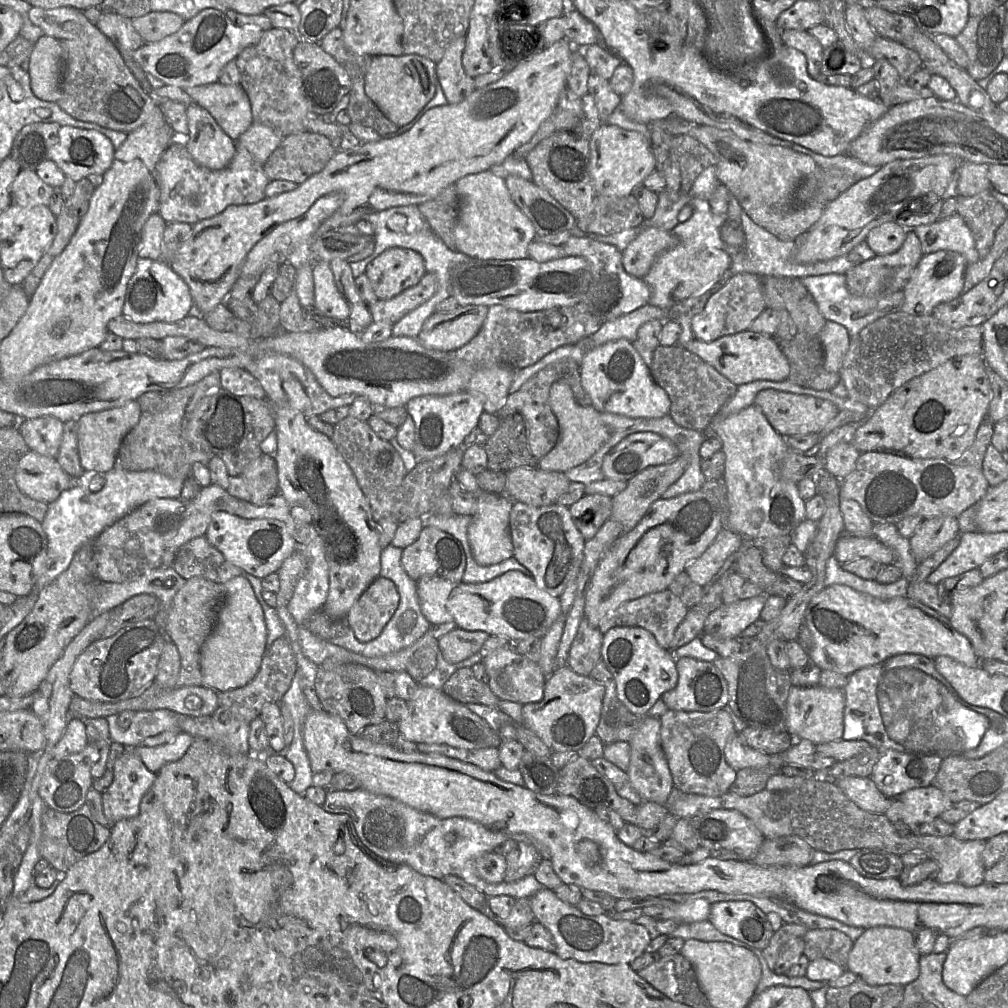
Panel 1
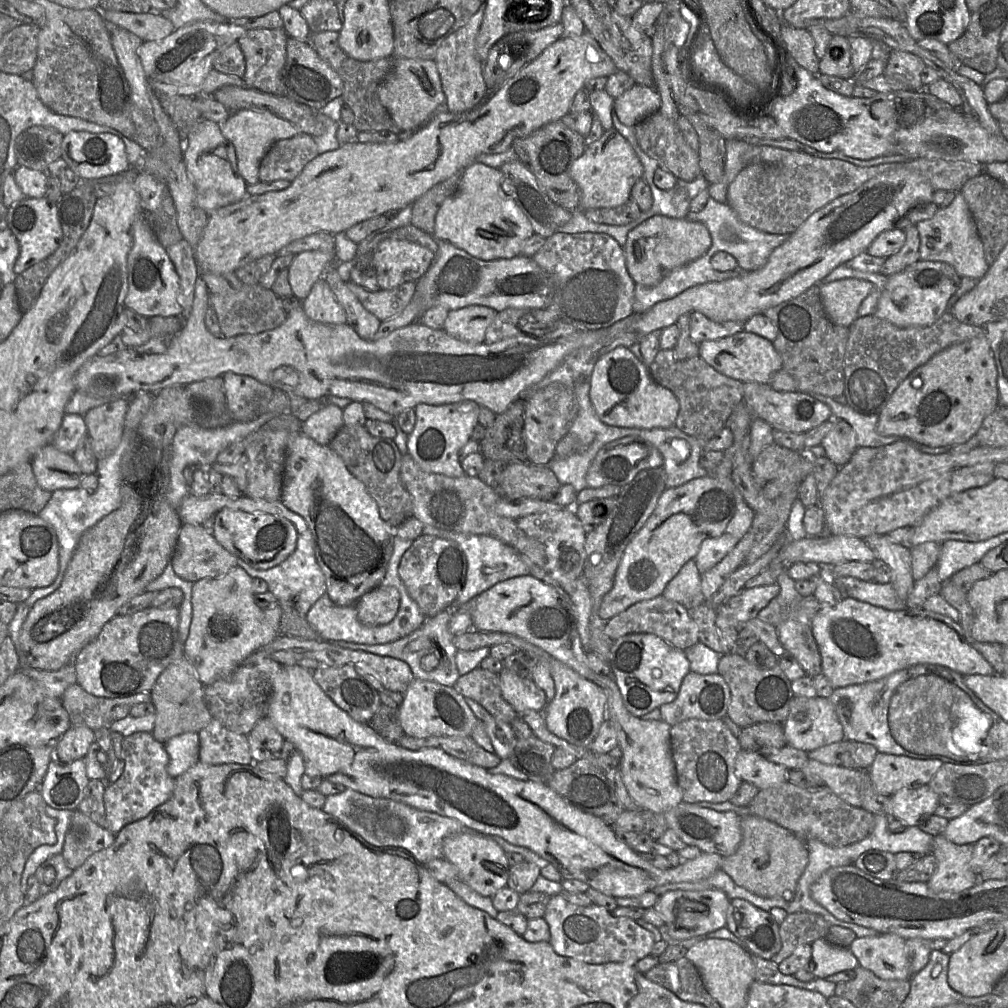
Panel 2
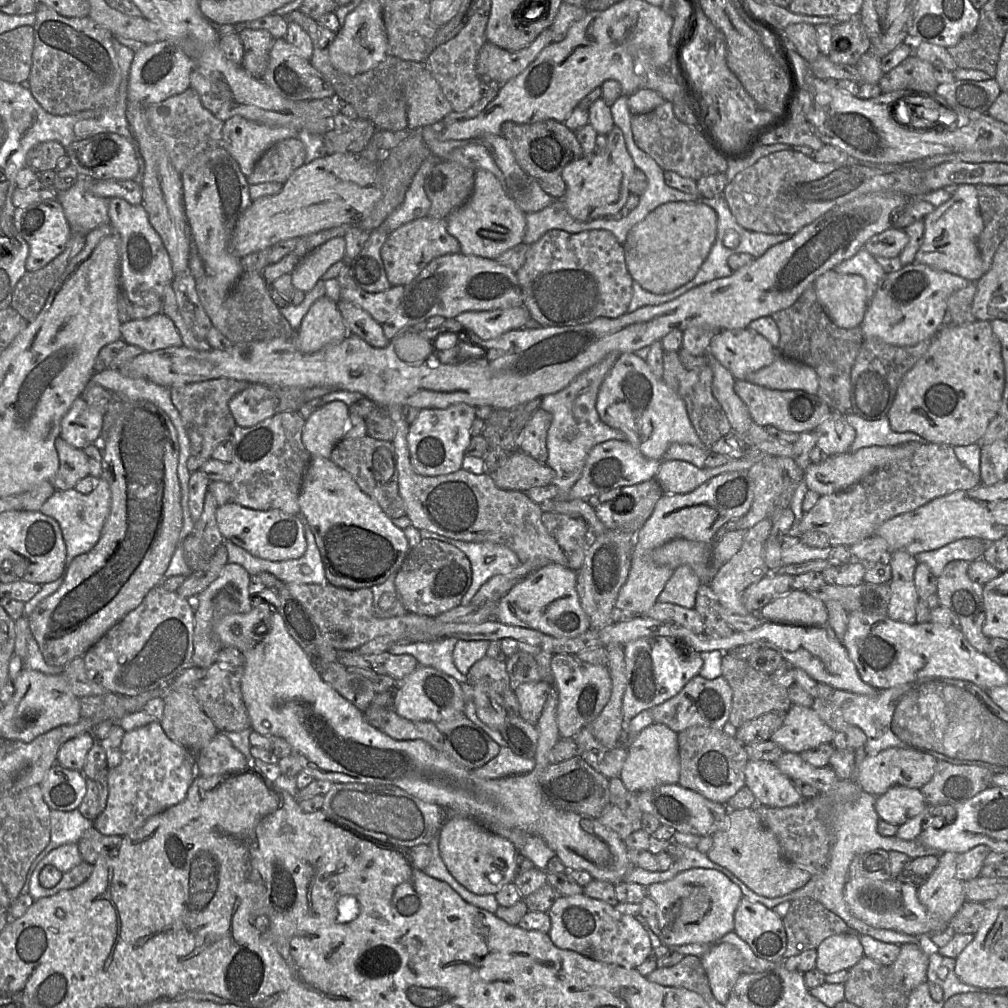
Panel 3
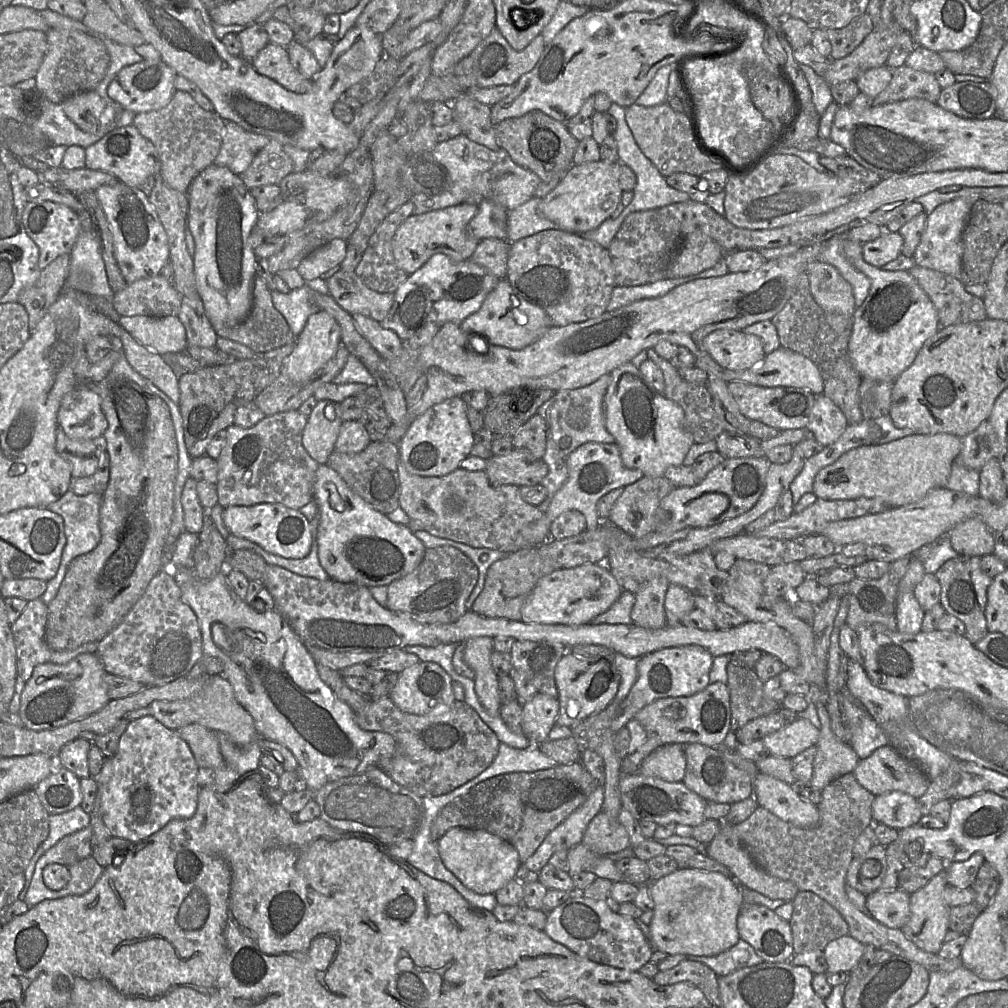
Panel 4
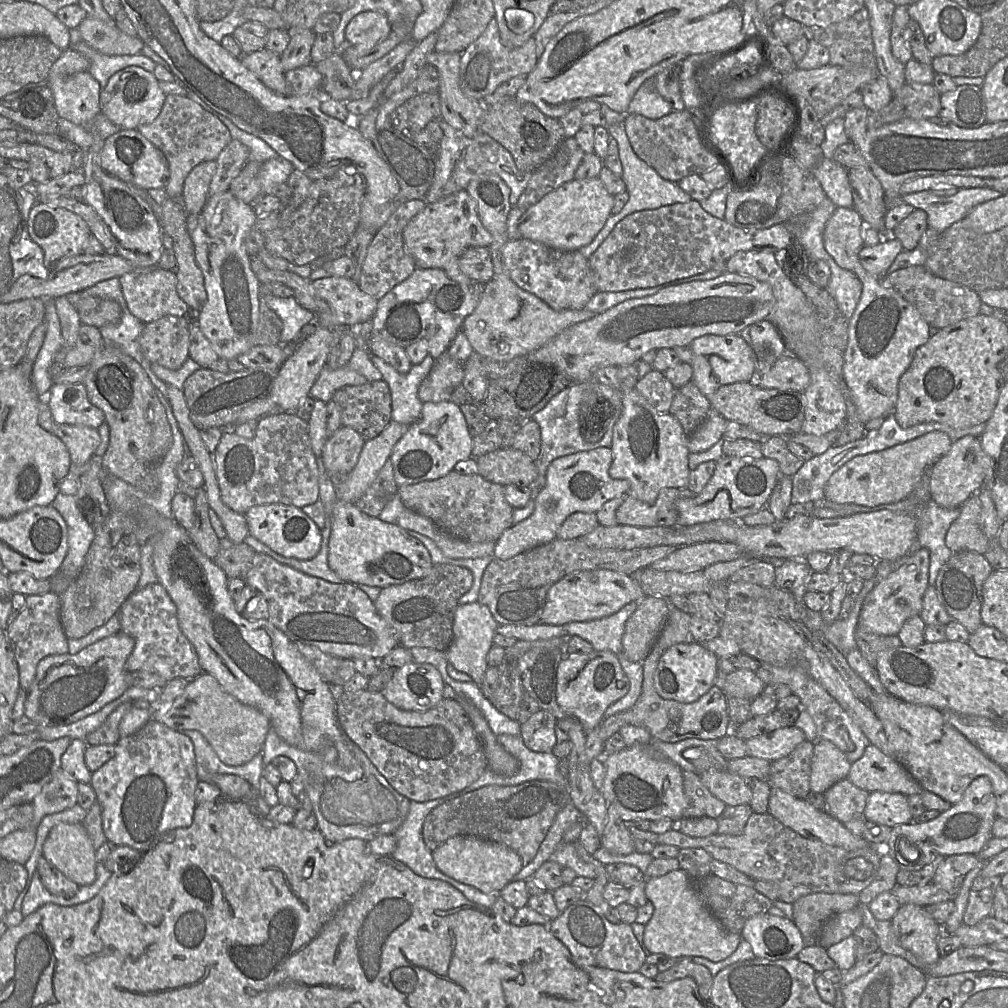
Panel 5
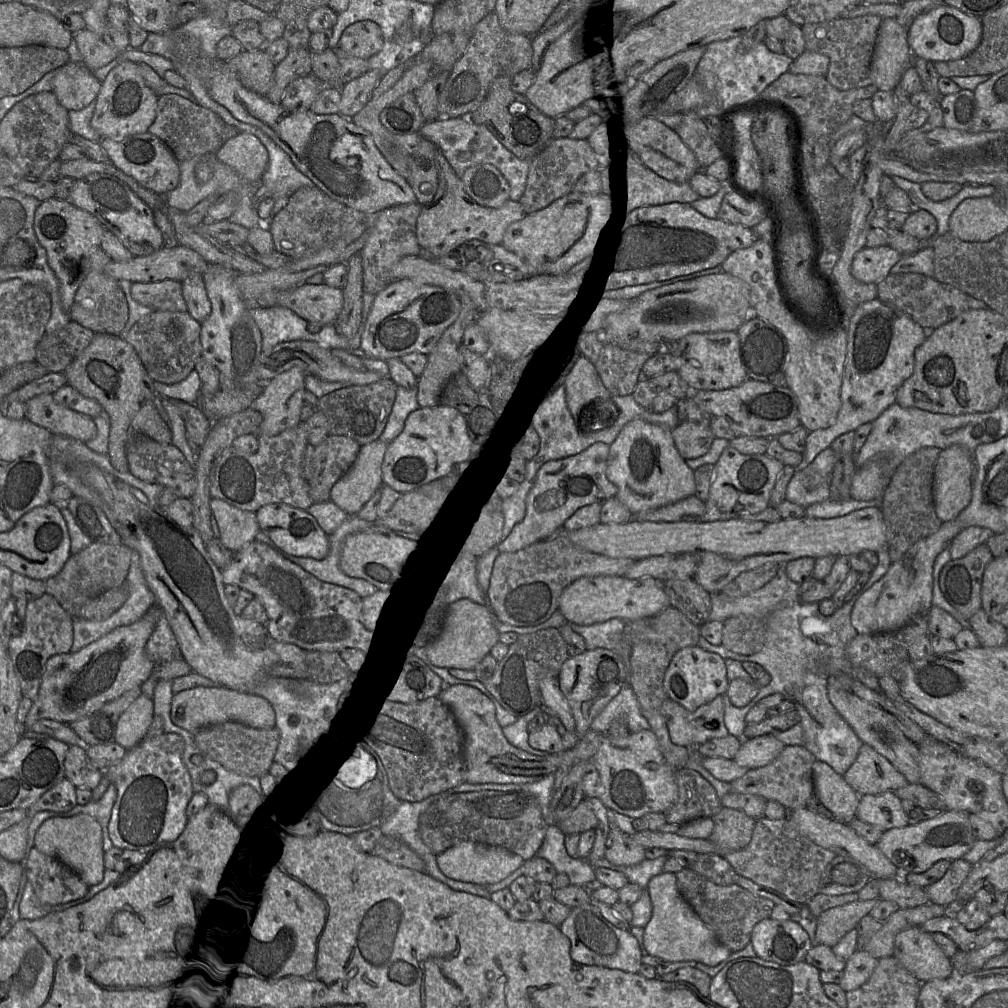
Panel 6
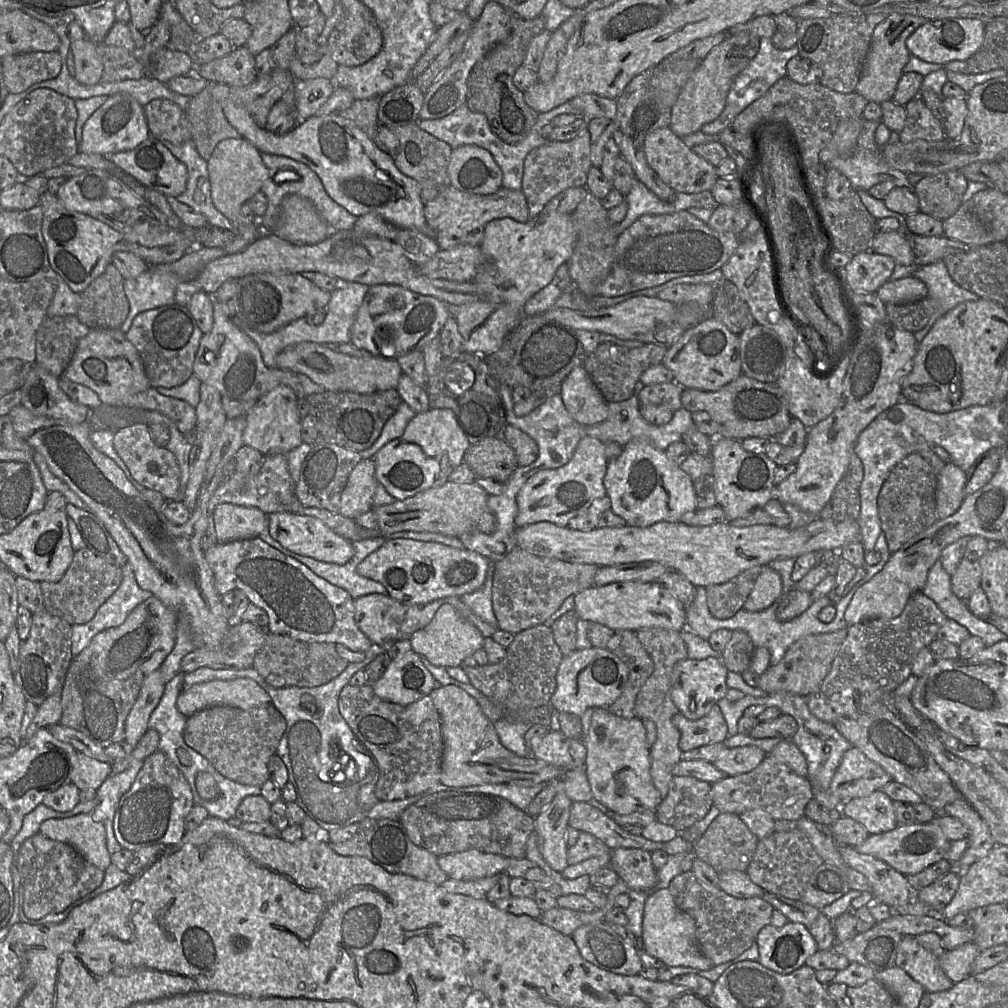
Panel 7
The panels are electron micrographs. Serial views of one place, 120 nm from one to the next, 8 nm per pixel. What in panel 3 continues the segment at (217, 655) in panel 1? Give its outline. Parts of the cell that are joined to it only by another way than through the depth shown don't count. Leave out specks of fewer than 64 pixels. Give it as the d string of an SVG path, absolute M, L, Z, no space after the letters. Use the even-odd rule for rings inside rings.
M227 562L219 576L194 598L192 666L206 668L216 662L221 643L214 632L215 617L229 613L248 613L252 608L248 587L250 574L239 564Z

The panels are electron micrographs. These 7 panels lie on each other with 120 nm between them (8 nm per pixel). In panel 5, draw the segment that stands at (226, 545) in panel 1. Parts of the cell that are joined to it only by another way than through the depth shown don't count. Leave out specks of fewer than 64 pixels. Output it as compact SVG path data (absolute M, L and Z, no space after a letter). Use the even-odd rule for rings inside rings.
M262 504L251 507L244 516L249 535L284 557L309 560L320 550L321 529L300 507L286 504Z

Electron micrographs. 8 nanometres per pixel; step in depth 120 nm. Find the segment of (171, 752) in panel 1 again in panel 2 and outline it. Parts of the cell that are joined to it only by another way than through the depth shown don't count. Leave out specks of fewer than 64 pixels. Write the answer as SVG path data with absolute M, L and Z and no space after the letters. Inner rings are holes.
M197 732L174 736L163 744L169 755L167 772L172 778L175 779L199 762L199 735Z

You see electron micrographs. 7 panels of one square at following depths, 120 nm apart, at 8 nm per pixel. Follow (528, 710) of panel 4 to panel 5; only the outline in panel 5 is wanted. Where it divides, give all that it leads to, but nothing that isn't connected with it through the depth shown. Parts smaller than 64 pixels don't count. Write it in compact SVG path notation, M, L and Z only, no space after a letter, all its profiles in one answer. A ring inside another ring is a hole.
M546 710L534 713L520 727L524 744L535 752L552 752L557 744L555 723L556 718Z

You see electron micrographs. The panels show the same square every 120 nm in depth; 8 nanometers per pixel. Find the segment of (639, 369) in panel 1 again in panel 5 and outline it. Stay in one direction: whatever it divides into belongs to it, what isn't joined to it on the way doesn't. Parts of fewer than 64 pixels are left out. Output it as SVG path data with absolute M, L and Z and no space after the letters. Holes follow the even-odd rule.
M615 366L598 368L594 378L622 394L622 413L613 430L613 462L609 475L630 483L629 493L645 503L654 503L663 488L686 488L689 482L687 435L670 413L659 413L637 390L623 389Z

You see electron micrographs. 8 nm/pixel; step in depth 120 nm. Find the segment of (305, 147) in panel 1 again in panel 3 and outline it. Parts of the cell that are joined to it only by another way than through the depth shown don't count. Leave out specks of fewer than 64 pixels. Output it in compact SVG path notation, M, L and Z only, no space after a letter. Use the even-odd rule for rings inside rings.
M298 138L281 140L266 150L247 177L250 185L264 182L284 184L290 175L305 164L306 150Z

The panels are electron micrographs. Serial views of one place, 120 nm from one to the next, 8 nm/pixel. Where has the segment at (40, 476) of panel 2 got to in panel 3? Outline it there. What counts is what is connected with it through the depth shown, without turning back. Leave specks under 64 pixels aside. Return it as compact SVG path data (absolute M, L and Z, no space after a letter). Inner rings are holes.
M59 436L54 446L59 458L59 468L50 483L56 491L73 489L78 481L90 475L87 456L83 449L69 445Z

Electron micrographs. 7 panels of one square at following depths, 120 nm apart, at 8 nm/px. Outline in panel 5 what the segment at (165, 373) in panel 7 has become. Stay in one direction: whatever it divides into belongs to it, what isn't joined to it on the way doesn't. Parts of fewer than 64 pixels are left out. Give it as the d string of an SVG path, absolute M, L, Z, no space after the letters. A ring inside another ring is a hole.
M191 315L164 316L146 323L140 337L145 357L152 363L170 370L179 369L190 357Z

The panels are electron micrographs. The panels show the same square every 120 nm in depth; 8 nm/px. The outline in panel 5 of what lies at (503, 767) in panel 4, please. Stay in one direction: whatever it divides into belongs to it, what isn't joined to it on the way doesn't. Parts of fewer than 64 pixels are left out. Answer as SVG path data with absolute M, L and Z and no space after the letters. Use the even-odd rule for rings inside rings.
M497 735L498 742L519 762L519 770L512 776L502 776L487 767L485 772L472 784L457 791L460 795L486 785L521 784L531 780L553 781L567 786L567 777L559 770L560 759L551 752L535 752L523 742L521 735Z

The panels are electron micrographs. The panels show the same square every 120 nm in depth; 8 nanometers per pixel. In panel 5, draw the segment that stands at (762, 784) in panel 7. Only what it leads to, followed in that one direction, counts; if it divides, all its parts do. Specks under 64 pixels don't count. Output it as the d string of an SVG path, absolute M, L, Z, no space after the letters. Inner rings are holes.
M808 740L800 743L789 755L771 761L770 769L765 781L771 789L778 788L784 792L803 799L810 790L811 759L814 751L814 743Z

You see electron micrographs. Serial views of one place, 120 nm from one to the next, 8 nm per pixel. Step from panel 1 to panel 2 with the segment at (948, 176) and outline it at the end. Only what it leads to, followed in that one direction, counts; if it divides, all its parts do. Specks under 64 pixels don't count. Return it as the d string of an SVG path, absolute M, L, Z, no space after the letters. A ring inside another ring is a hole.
M892 168L881 173L853 192L837 197L814 212L789 235L787 240L773 250L766 264L761 268L741 273L727 280L695 285L672 299L658 302L639 315L634 332L641 337L654 331L661 331L676 324L681 315L692 312L700 312L716 322L745 322L755 314L763 313L768 308L795 298L814 285L819 285L835 268L866 251L880 233L895 227L897 221L909 210L931 203L934 192L928 180L916 171L907 168Z

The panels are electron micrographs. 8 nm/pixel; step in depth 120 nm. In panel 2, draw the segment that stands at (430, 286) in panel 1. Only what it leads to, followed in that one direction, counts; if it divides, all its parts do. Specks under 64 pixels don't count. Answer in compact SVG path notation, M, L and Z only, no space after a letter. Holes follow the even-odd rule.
M353 281L346 282L349 290L361 304L380 321L390 319L400 314L412 300L416 282L404 282L392 289L369 291Z

